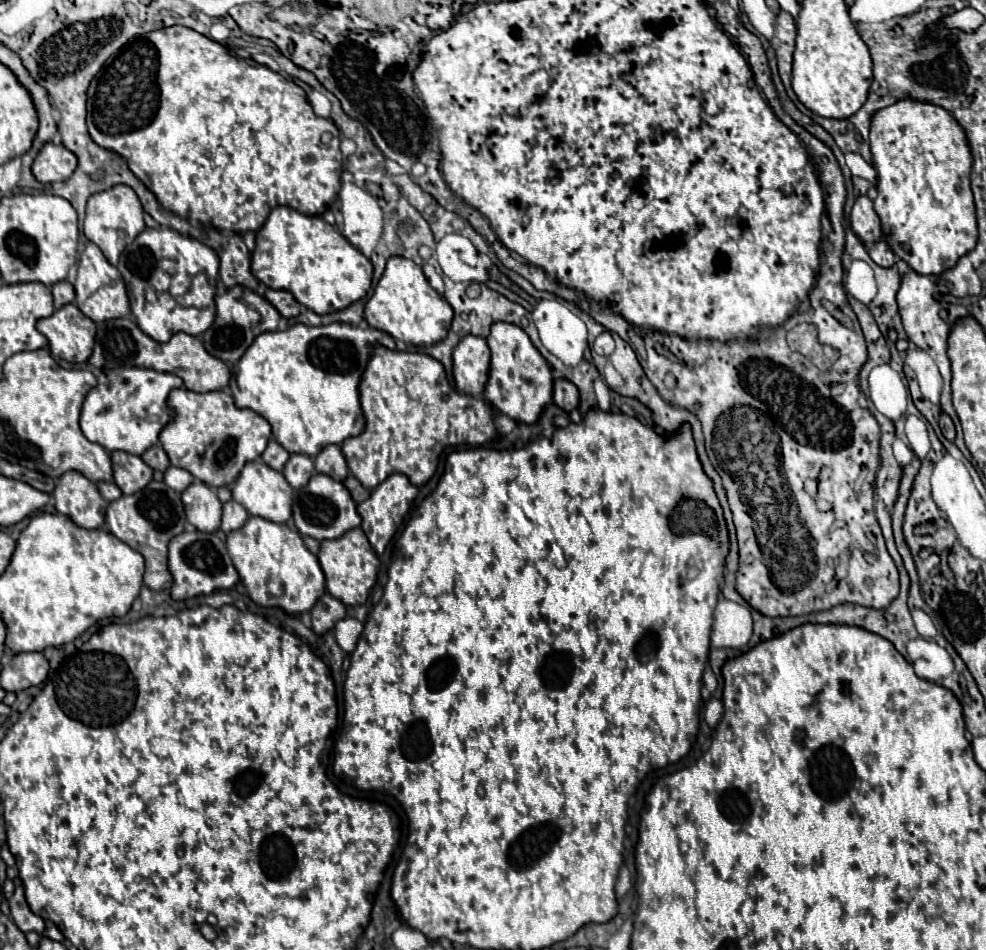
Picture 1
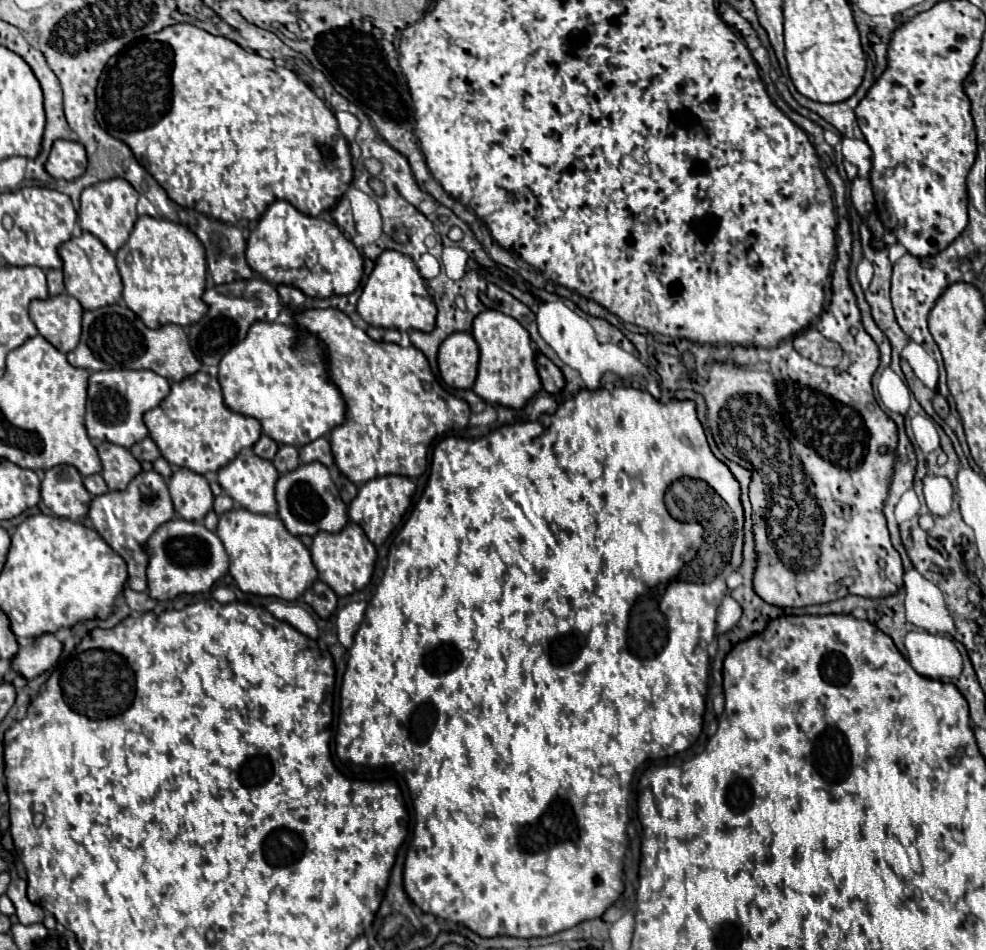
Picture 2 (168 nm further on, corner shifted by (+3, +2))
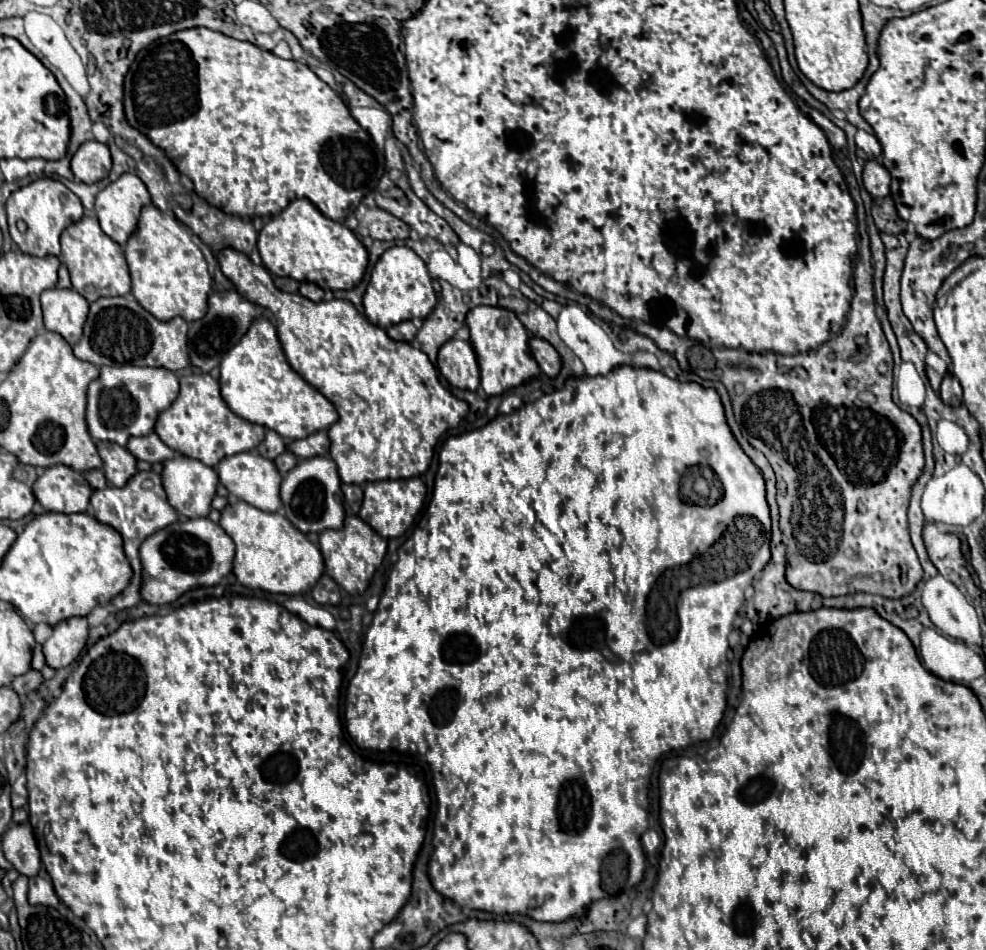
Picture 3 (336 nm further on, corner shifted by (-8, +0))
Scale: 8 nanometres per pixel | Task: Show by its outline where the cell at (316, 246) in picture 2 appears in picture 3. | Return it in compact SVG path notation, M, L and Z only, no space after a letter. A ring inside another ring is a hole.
M309 199L291 201L277 217L273 217L259 233L257 249L263 265L277 277L291 277L295 281L315 283L321 289L349 291L361 283L369 255L355 233L317 211Z

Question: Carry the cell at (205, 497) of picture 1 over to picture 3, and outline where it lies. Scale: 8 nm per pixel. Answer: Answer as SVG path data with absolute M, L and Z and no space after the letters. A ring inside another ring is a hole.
M183 455L165 461L163 467L163 487L167 487L175 511L185 517L207 517L217 493L217 473L205 463Z

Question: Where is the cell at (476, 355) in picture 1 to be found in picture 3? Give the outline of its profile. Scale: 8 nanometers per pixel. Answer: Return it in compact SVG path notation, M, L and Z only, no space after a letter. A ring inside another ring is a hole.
M449 339L441 349L439 349L439 359L437 359L441 375L459 389L467 391L477 391L479 387L479 363L475 349L471 341L461 341L461 339Z

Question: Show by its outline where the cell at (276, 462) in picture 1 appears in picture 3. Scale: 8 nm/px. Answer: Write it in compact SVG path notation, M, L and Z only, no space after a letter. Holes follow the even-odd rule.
M267 431L267 433L265 433L265 441L257 447L257 451L259 451L259 455L265 457L265 459L275 459L275 457L281 455L283 451L287 451L287 443L285 443L285 439L283 439L279 433Z

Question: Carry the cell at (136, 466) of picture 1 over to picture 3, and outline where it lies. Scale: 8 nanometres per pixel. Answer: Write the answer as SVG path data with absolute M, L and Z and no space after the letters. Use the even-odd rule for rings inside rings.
M99 441L97 449L103 459L103 471L107 481L115 487L125 487L127 481L137 473L135 455L129 449L107 441Z

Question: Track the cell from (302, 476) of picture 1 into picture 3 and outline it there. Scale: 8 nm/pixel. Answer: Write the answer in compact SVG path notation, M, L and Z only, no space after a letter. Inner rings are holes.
M287 451L287 453L279 455L279 459L275 459L275 465L279 467L279 473L285 475L285 473L289 473L297 465L297 457L291 451Z

